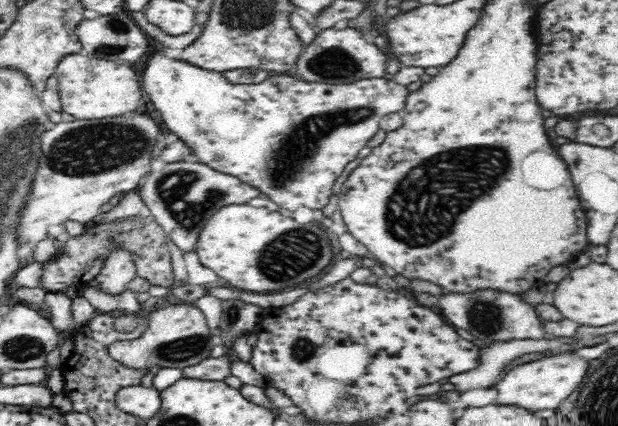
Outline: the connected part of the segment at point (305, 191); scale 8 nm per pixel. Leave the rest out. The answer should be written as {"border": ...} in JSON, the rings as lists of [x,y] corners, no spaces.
{"border":[[[153,53],[141,82],[167,129],[188,146],[199,163],[257,187],[281,209],[292,212],[300,207],[322,210],[331,199],[335,179],[375,135],[375,123],[388,113],[399,113],[410,94],[407,86],[385,78],[335,84],[305,81],[296,75],[280,73],[251,85],[234,84],[220,72],[171,60],[161,53]]]}

